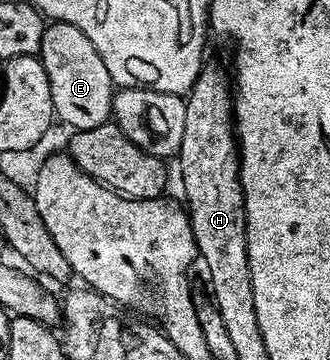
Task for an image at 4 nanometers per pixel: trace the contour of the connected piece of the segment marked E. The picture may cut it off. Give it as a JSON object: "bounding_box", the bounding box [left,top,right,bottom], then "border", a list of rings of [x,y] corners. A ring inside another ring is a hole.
{"bounding_box":[39,21,115,131],"border":[[[50,21],[42,34],[39,53],[47,80],[51,84],[51,100],[56,121],[66,122],[74,131],[102,126],[113,112],[115,87],[107,72],[107,64],[95,52],[95,44],[71,23]]]}

